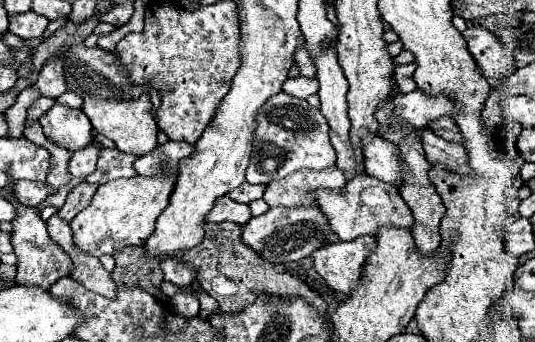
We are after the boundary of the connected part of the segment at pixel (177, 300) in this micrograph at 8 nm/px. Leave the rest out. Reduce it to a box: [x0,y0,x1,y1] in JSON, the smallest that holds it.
[169,292,199,318]

